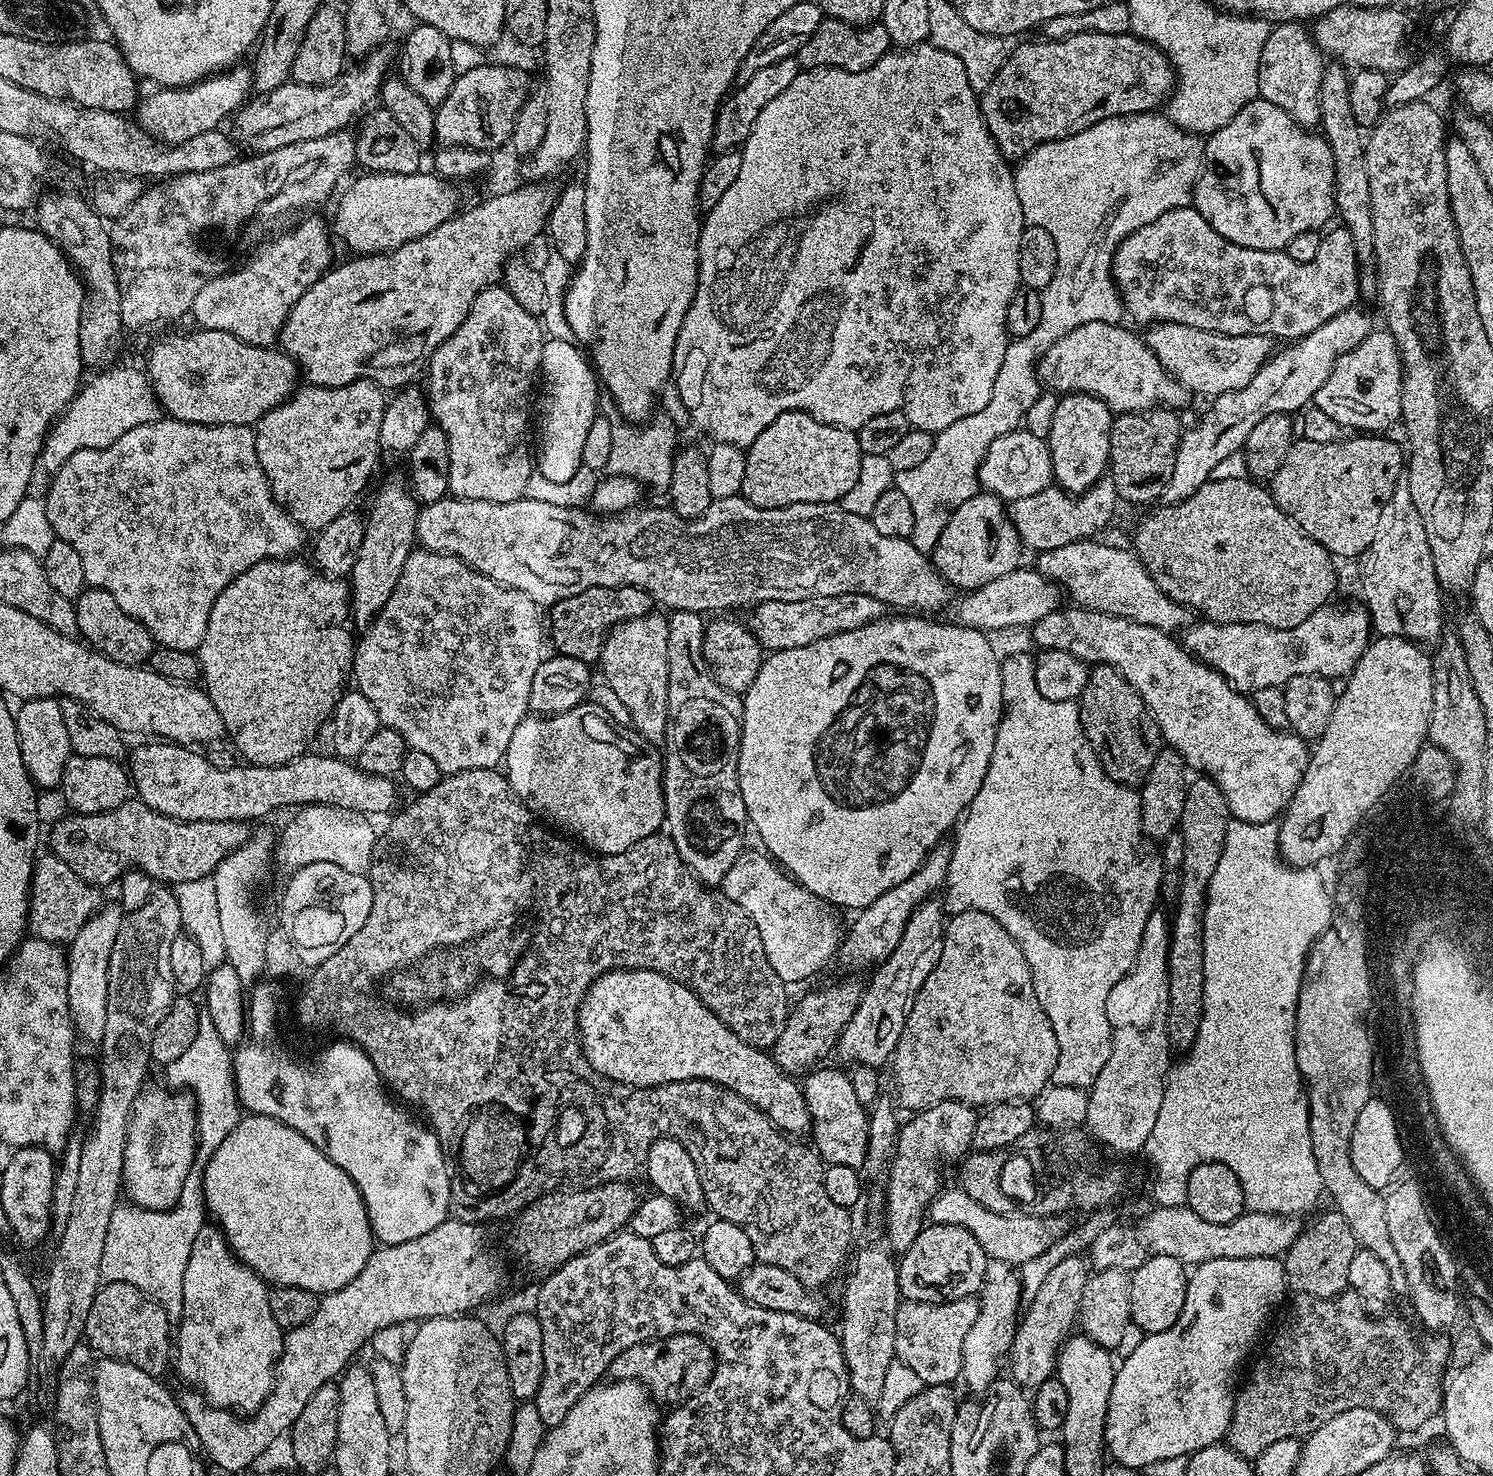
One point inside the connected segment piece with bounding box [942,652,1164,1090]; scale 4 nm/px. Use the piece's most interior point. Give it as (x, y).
(1051, 847)

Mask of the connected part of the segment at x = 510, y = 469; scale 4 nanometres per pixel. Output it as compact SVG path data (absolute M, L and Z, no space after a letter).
M493 286L477 294L462 326L429 358L426 365L428 407L435 427L441 428L448 439L448 491L455 499L514 502L523 497L526 481L534 471L534 452L528 449L528 428L530 432L530 405L545 339L538 316L521 307L504 286Z

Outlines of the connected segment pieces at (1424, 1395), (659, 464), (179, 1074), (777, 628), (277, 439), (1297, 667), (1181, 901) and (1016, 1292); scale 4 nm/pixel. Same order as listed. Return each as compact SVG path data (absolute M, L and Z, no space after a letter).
M1345 1290L1338 1296L1330 1298L1314 1298L1313 1296L1297 1295L1296 1301L1292 1305L1287 1305L1288 1313L1284 1316L1284 1321L1276 1328L1276 1341L1268 1348L1268 1356L1257 1355L1255 1357L1256 1365L1252 1368L1252 1373L1248 1376L1248 1381L1243 1381L1242 1387L1236 1392L1236 1405L1232 1411L1232 1421L1228 1427L1228 1435L1226 1443L1239 1456L1255 1458L1258 1454L1262 1454L1262 1450L1266 1450L1266 1446L1270 1446L1270 1442L1278 1442L1282 1438L1307 1438L1312 1435L1314 1430L1318 1430L1318 1426L1322 1426L1322 1422L1330 1422L1330 1418L1334 1418L1334 1414L1342 1414L1342 1410L1354 1410L1355 1408L1369 1408L1370 1410L1378 1410L1378 1414L1385 1416L1392 1423L1392 1427L1404 1432L1416 1432L1419 1428L1424 1428L1432 1419L1439 1417L1442 1412L1444 1402L1444 1383L1446 1380L1446 1372L1444 1376L1444 1367L1449 1367L1449 1347L1450 1340L1444 1334L1432 1334L1425 1344L1420 1344L1418 1337L1412 1333L1412 1328L1400 1316L1384 1316L1381 1320L1371 1320L1364 1313L1366 1308L1365 1301L1361 1300L1357 1292Z
M616 412L609 415L609 420L613 426L613 440L612 452L605 471L612 476L638 481L647 489L650 487L660 492L667 491L671 482L674 455L678 450L676 444L678 438L673 420L666 414L657 413L649 421L650 426L642 426L626 421Z
M204 1018L198 1026L198 1034L194 1034L194 1042L190 1042L188 1049L182 1053L182 1058L178 1058L178 1062L166 1065L169 1080L167 1083L173 1089L187 1090L196 1102L197 1161L209 1160L242 1119L240 1099L236 1097L236 1079L232 1076L233 1059L230 1047L226 1042L222 1042L221 1035L214 1030L211 1022Z
M834 594L826 598L802 598L798 602L762 602L751 609L752 633L758 638L761 648L769 653L782 650L794 650L798 646L810 646L822 638L830 638L834 634L842 634L850 630L858 630L870 622L881 619L885 615L886 605L878 602L878 598L870 598L866 594Z
M355 380L346 386L337 388L317 388L315 386L302 386L293 392L292 397L286 402L282 402L274 410L266 413L261 420L254 425L256 433L256 453L258 462L262 462L262 470L272 487L272 494L276 497L277 502L284 507L298 522L301 528L305 530L319 530L330 526L334 518L338 518L342 513L349 511L352 504L360 496L360 491L368 484L368 479L372 476L372 471L376 468L376 463L381 463L381 451L379 446L379 427L382 426L382 418L386 405L386 392L378 384L373 384L371 380Z
M1329 602L1314 610L1306 622L1293 628L1267 628L1265 624L1215 624L1201 619L1183 629L1182 643L1197 660L1221 672L1237 692L1251 694L1266 686L1287 684L1290 678L1314 674L1347 677L1370 643L1370 613L1363 603Z
M1203 774L1189 779L1186 790L1186 802L1182 806L1182 818L1179 831L1184 843L1184 857L1180 867L1180 882L1175 893L1176 917L1170 920L1172 941L1168 951L1168 1009L1166 1010L1166 1022L1168 1023L1168 1043L1177 1053L1187 1053L1192 1043L1198 1038L1198 1030L1204 1013L1204 908L1208 904L1208 887L1210 880L1214 878L1214 870L1218 870L1218 858L1222 858L1226 846L1226 834L1228 825L1233 823L1234 817L1230 806L1226 802L1226 794L1208 776Z
M994 1276L982 1289L978 1319L974 1326L970 1326L970 1334L966 1334L966 1342L962 1348L962 1384L970 1391L976 1392L975 1394L987 1392L990 1385L1001 1375L1000 1363L1009 1359L1014 1334L1022 1315L1019 1282L1012 1276Z

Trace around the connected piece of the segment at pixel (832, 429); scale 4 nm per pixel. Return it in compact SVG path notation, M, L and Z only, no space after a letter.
M805 412L778 414L746 449L742 495L759 508L835 504L858 482L863 456L851 428L823 424Z

